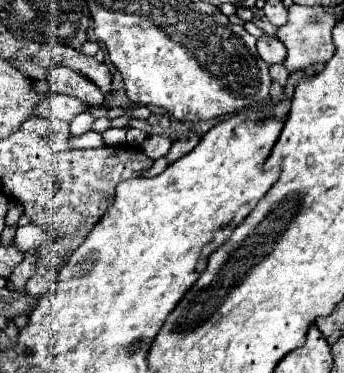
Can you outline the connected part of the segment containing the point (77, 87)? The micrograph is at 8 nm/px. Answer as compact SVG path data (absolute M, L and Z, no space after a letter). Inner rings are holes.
M67 66L51 68L47 82L51 92L77 96L81 100L87 100L91 106L103 104L103 92L99 92L99 88L95 88L95 84L87 80L87 76L79 76L79 72L75 72L73 68L67 68Z

